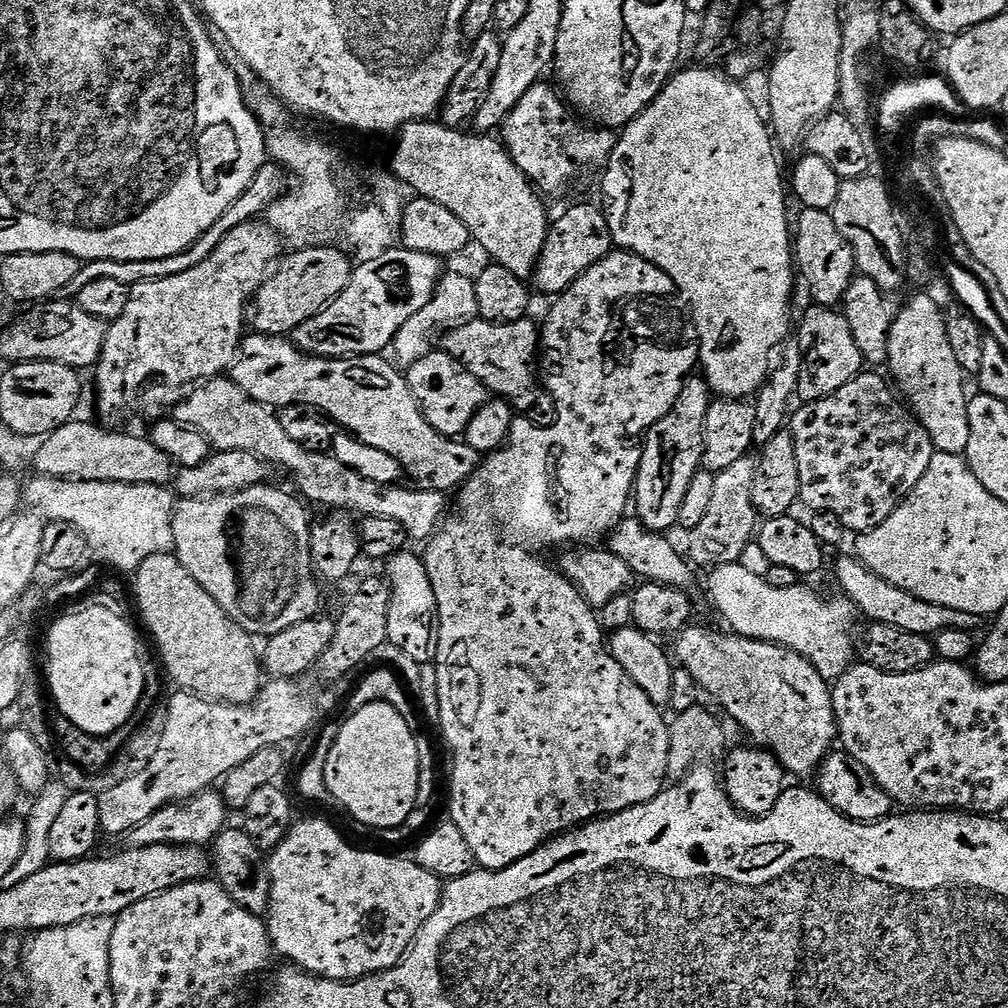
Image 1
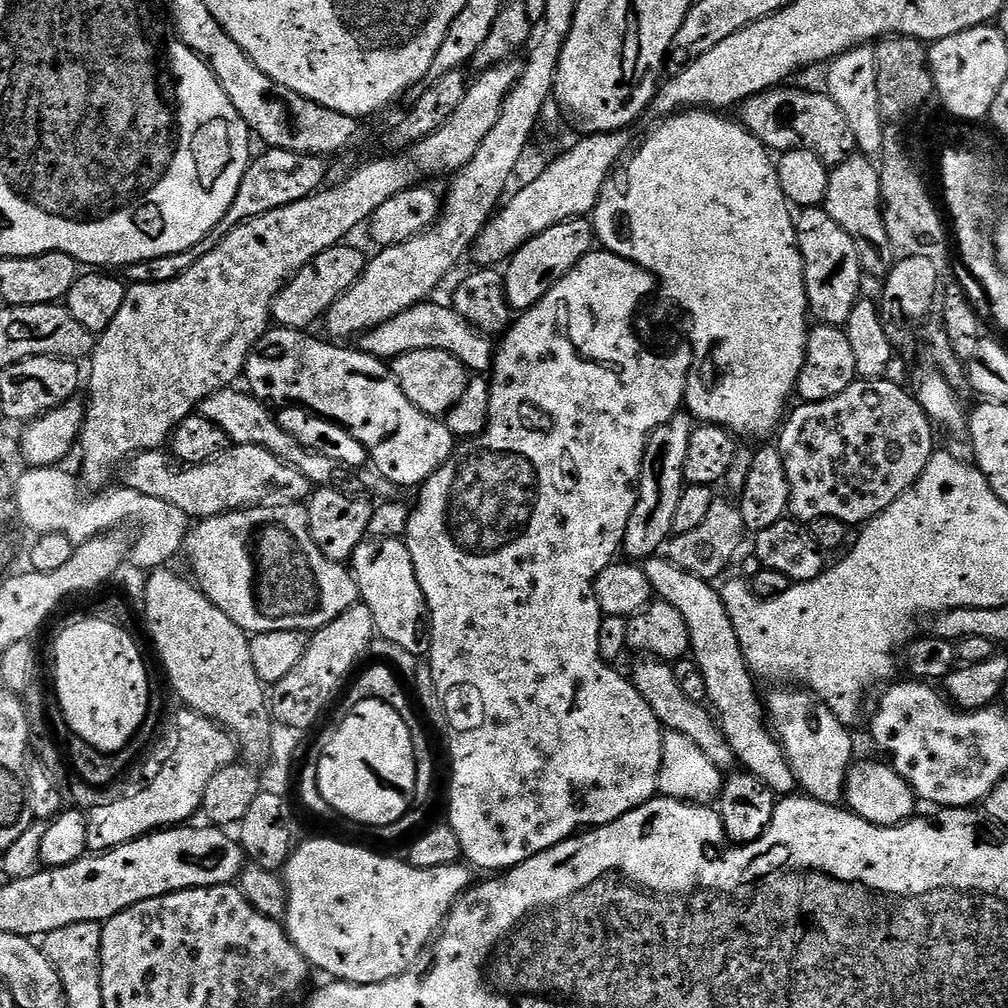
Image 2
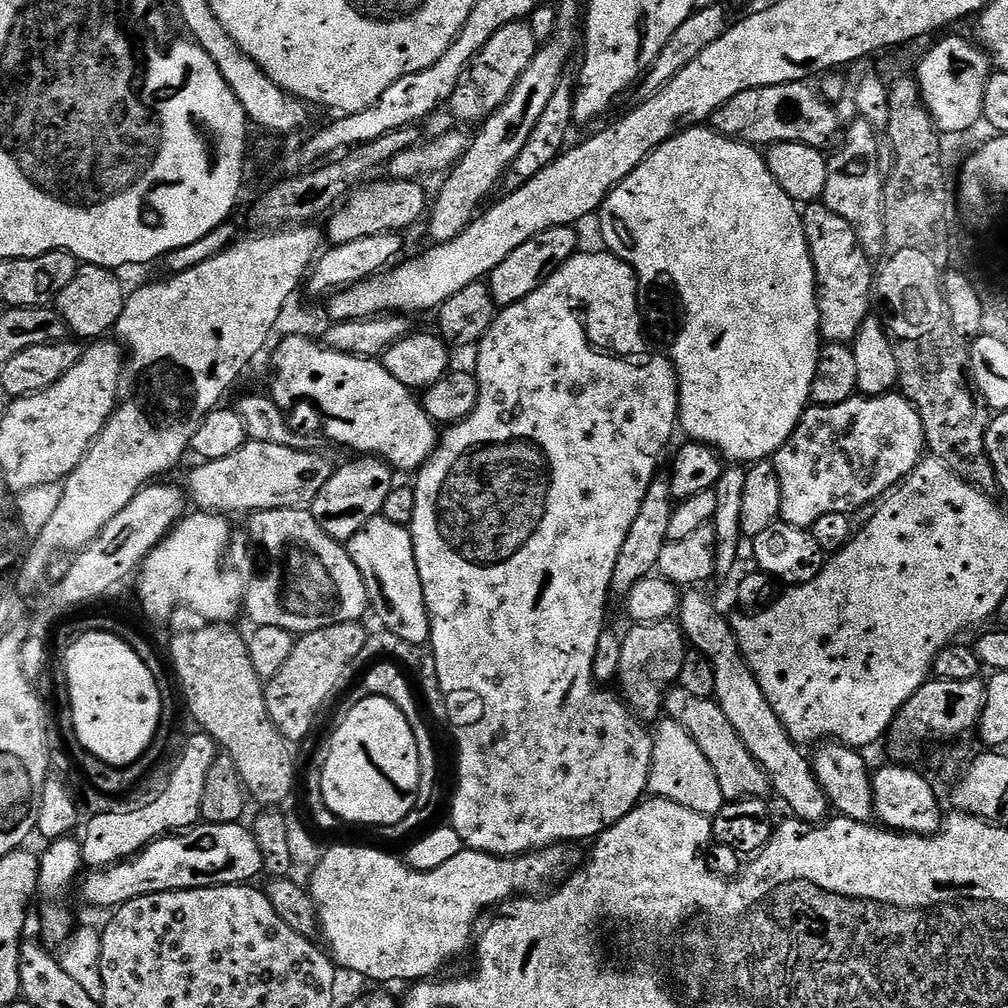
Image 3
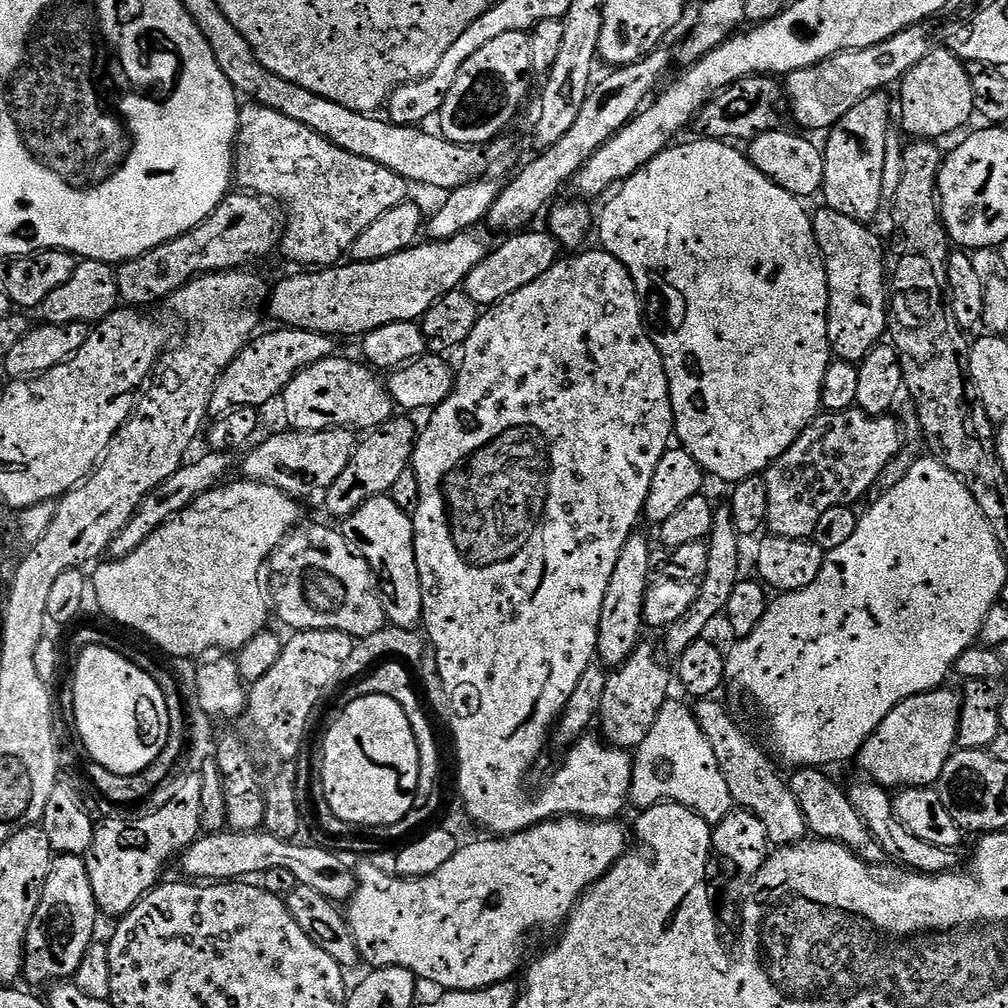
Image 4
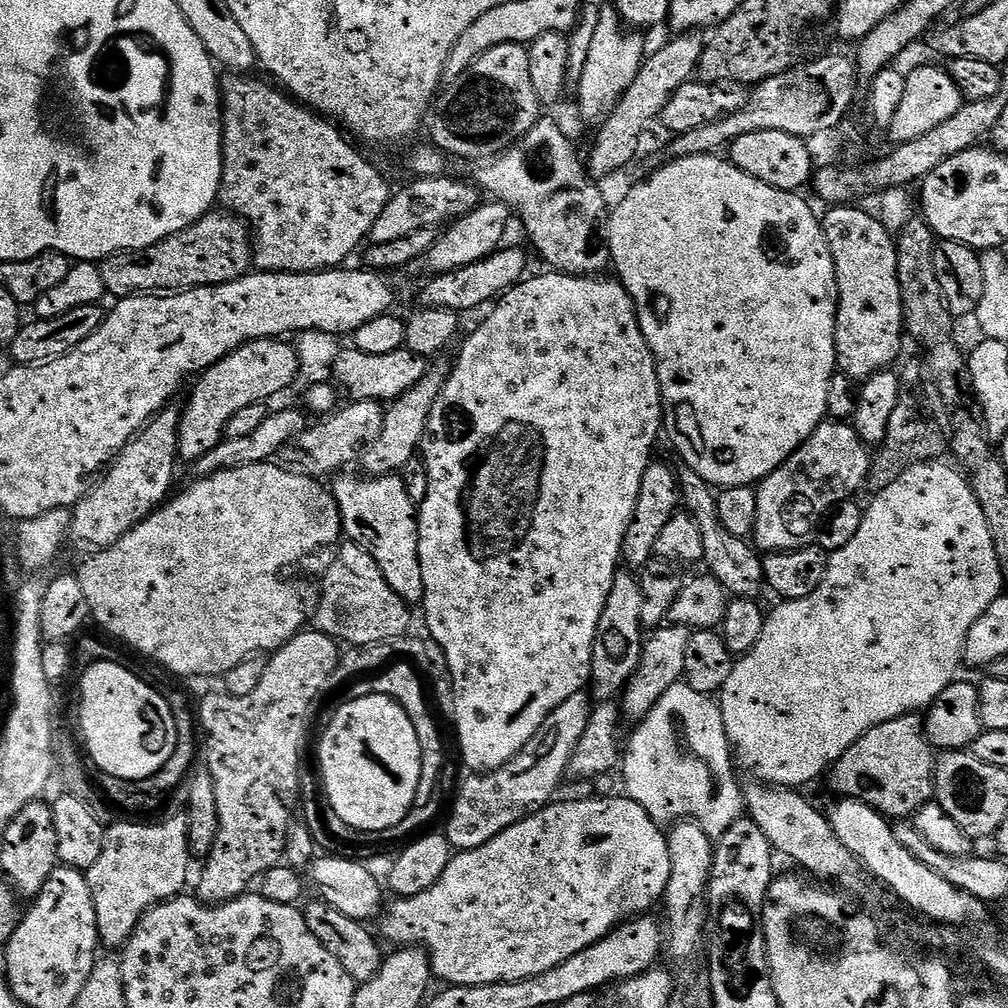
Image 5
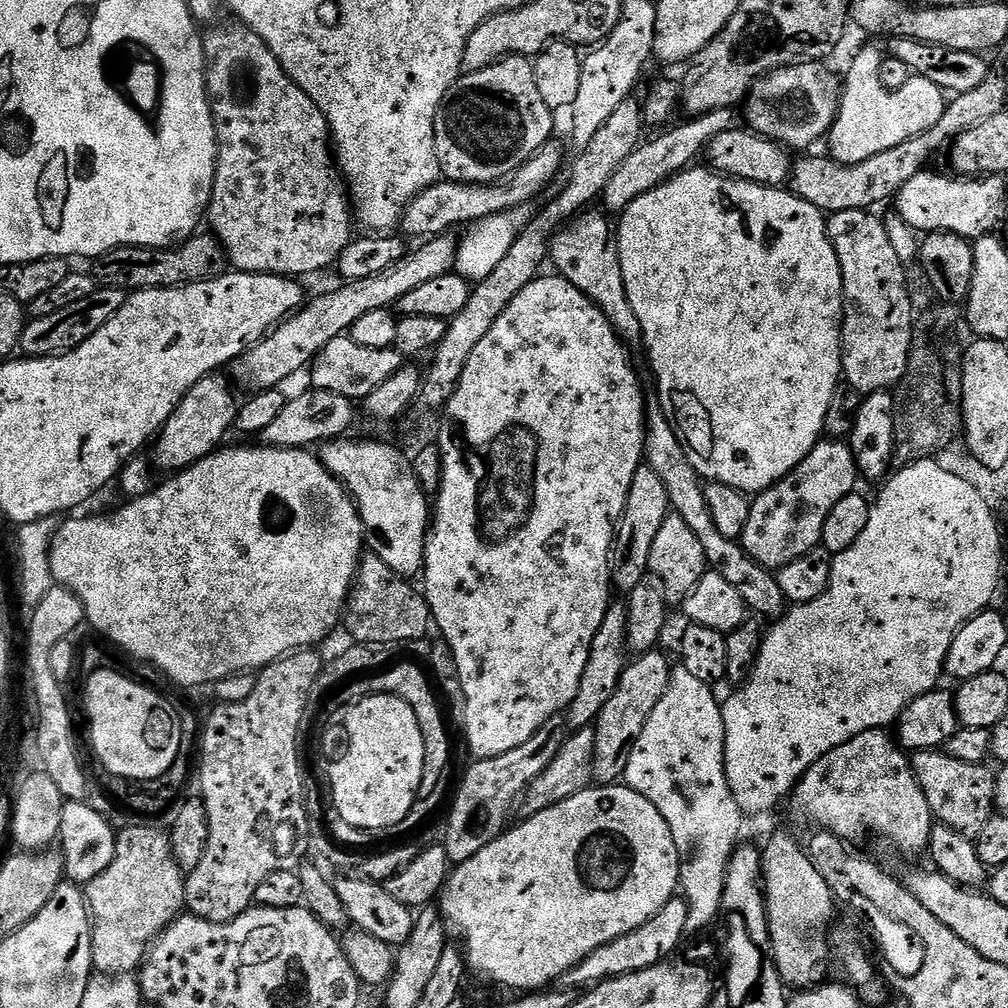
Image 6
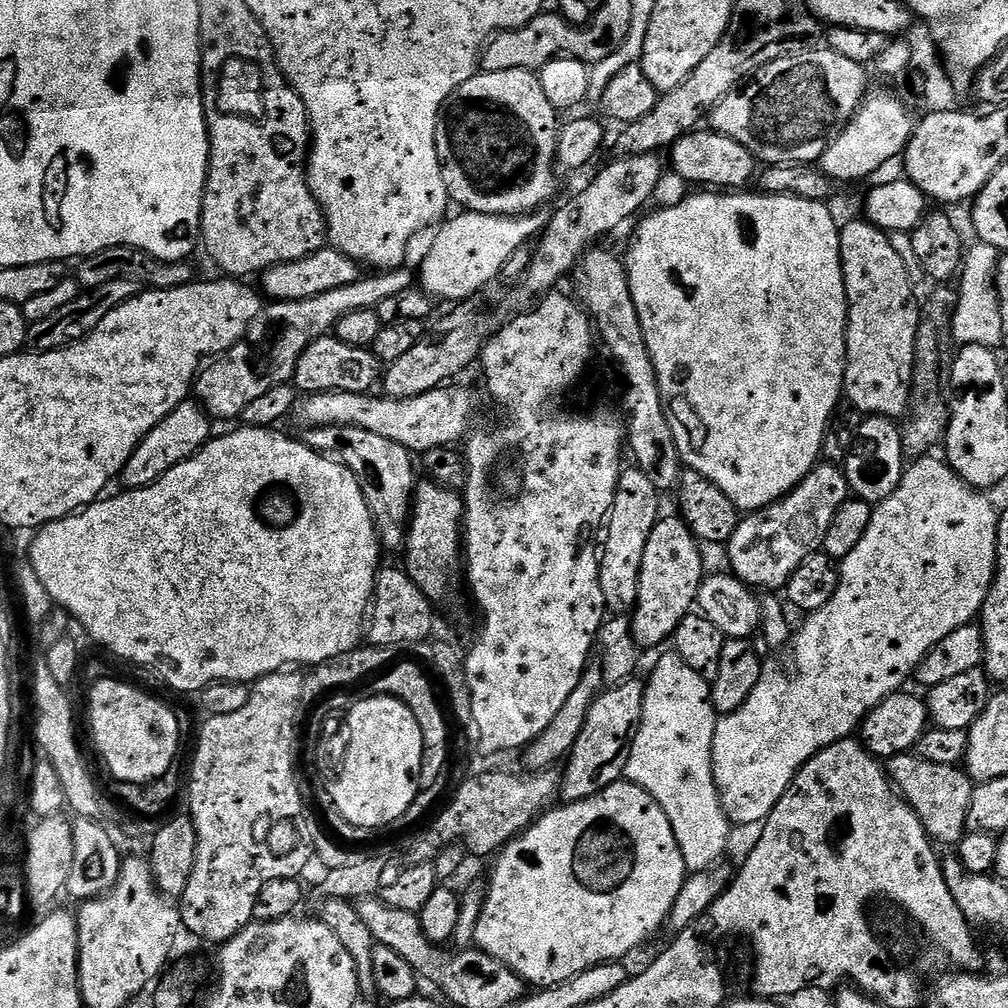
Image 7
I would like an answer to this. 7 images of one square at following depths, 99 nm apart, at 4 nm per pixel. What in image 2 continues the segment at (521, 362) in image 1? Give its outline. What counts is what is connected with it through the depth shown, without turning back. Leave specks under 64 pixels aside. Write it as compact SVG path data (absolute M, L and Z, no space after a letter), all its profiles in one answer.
M425 302L410 306L410 310L402 310L402 314L394 314L386 322L376 328L369 328L358 338L359 351L385 362L391 362L397 356L410 354L410 350L446 350L446 354L454 354L464 363L472 374L484 374L492 367L494 359L494 340L484 332L480 332L462 314L458 314L447 303L432 304Z

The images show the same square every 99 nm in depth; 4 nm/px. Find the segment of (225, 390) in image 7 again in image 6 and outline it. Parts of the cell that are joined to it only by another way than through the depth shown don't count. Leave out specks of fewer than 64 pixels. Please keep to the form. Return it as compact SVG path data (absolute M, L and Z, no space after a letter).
M445 234L423 241L421 248L405 254L394 266L382 270L382 274L374 274L374 278L362 278L345 283L344 288L336 288L333 292L324 292L307 301L299 310L292 313L287 320L281 320L255 348L244 352L230 365L230 376L237 385L245 388L245 393L255 394L269 392L271 388L284 386L291 376L307 369L334 338L345 335L365 314L374 310L392 308L399 305L400 299L409 290L415 290L426 282L434 282L434 278L442 278L453 271L456 263L457 237Z

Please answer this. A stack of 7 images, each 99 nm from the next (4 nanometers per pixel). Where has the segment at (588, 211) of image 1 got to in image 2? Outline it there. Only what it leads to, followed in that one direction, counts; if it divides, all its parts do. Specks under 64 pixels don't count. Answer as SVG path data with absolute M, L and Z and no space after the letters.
M581 218L558 222L558 226L550 226L550 230L542 230L542 234L531 236L507 261L503 269L504 285L508 304L517 312L525 312L534 306L544 295L556 285L587 252L593 251L597 243L591 219Z

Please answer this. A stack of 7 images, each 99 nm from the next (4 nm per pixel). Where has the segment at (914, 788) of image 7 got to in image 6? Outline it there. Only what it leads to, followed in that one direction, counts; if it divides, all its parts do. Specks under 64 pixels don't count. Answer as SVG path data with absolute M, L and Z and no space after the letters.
M944 750L913 752L910 759L933 817L947 828L961 832L963 836L979 836L982 826L986 826L996 808L996 778L993 769L988 769L984 764L958 762L958 758L950 758Z

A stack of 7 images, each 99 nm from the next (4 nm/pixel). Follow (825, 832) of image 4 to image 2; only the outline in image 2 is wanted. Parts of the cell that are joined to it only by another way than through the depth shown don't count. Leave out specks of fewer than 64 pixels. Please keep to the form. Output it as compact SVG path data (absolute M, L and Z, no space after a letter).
M660 554L643 561L642 567L646 578L650 578L653 593L674 606L686 621L686 630L690 630L692 643L691 659L702 670L702 678L706 678L707 703L714 709L722 734L726 742L730 742L730 750L734 750L737 765L750 775L757 776L777 797L793 795L798 788L796 775L780 741L772 733L762 692L760 696L756 689L757 677L743 656L738 634L735 633L734 623L723 604L721 593L709 581L682 570L673 560Z

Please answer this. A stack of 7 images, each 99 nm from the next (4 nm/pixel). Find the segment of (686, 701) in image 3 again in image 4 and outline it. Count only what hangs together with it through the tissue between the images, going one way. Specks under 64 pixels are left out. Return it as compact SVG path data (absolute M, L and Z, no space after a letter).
M700 698L695 701L694 711L702 732L710 741L714 754L718 757L718 766L722 770L722 778L726 778L726 787L730 789L730 798L737 809L744 809L754 814L765 823L768 843L772 846L787 846L801 843L809 835L808 822L802 814L801 806L790 790L785 777L781 777L772 764L773 757L763 752L746 733L740 729L740 724L719 704L716 698Z

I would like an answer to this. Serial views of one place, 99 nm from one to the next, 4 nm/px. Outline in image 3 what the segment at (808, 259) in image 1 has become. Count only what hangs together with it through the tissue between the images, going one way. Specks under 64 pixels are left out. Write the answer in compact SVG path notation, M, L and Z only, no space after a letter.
M813 202L803 209L804 229L810 246L810 254L816 271L816 305L820 311L820 335L829 344L851 345L856 339L862 322L869 319L868 307L872 304L872 264L873 261L861 246L856 231L846 222L846 218L838 218L823 202Z

